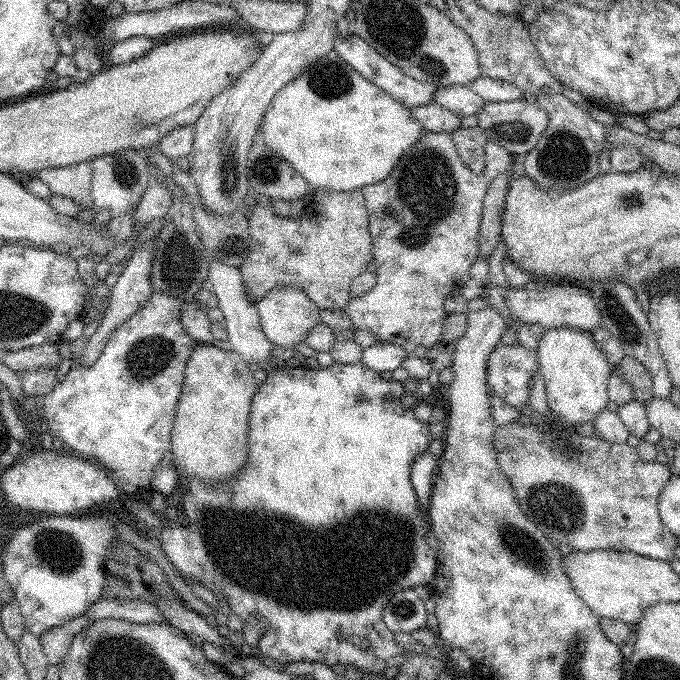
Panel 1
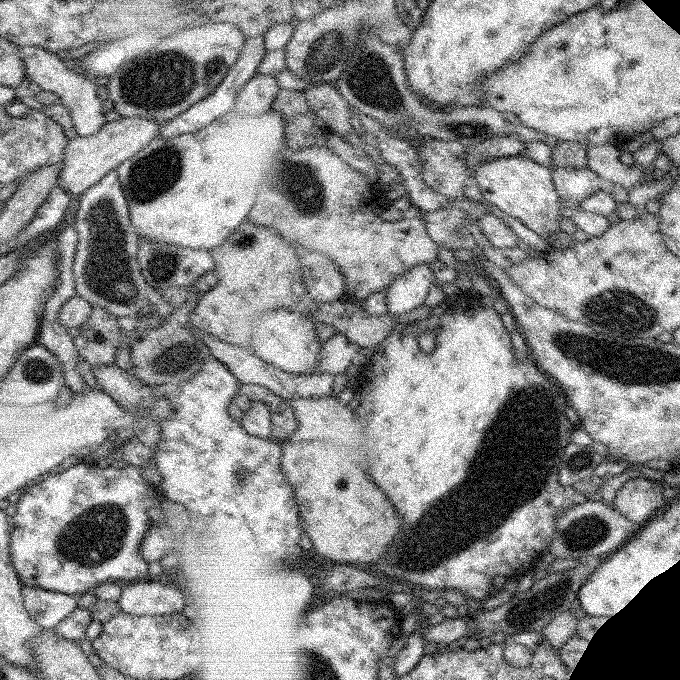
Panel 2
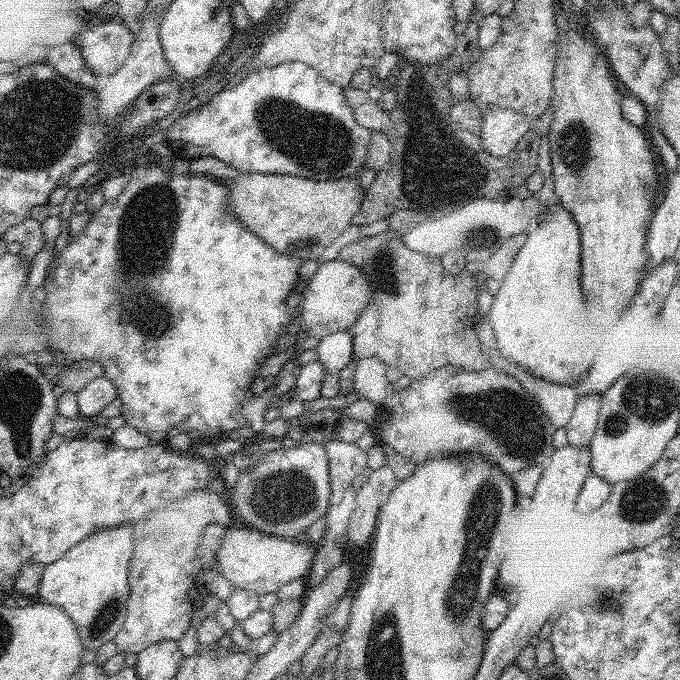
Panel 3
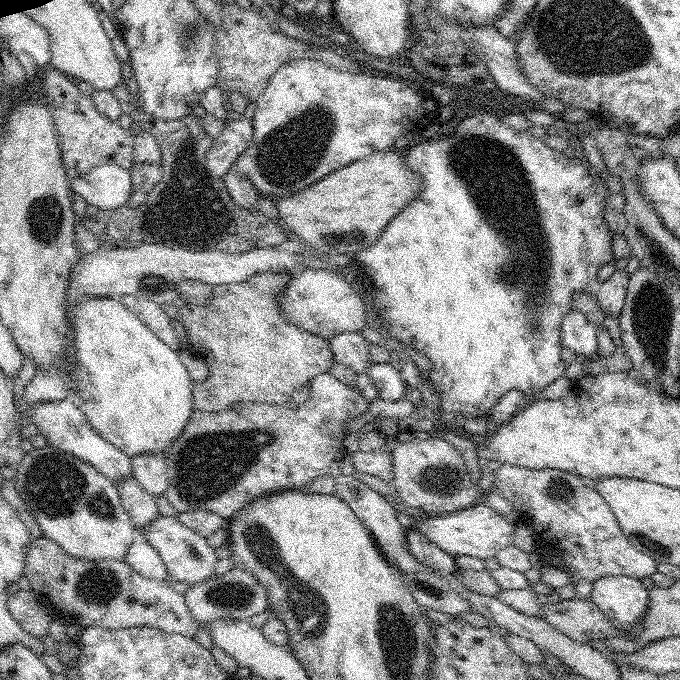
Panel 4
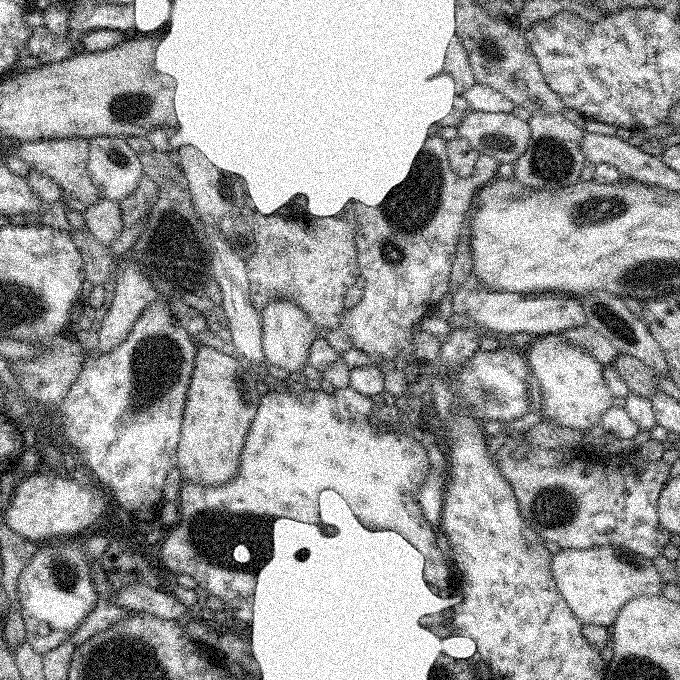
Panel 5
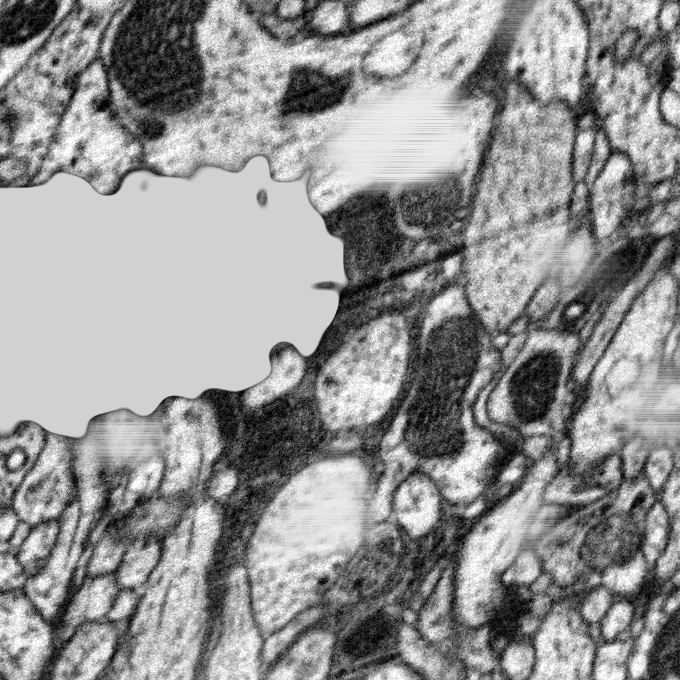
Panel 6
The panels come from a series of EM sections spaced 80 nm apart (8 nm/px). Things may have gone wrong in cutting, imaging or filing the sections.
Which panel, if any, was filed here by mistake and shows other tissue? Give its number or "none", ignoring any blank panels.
6

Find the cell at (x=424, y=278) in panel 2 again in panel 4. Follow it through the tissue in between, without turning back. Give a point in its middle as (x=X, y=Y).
(x=390, y=385)

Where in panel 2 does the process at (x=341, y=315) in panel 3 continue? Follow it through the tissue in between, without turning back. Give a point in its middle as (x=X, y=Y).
(x=283, y=340)

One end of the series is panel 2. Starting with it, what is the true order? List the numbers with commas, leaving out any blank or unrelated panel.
2, 1, 5, 4, 3

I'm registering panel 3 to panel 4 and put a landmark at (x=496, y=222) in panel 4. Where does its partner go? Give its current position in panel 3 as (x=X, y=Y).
(x=156, y=276)

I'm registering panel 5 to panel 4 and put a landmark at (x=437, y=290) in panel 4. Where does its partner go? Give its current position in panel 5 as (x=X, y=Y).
(x=308, y=452)

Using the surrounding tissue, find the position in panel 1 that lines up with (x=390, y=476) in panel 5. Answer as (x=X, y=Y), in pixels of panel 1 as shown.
(x=387, y=454)

